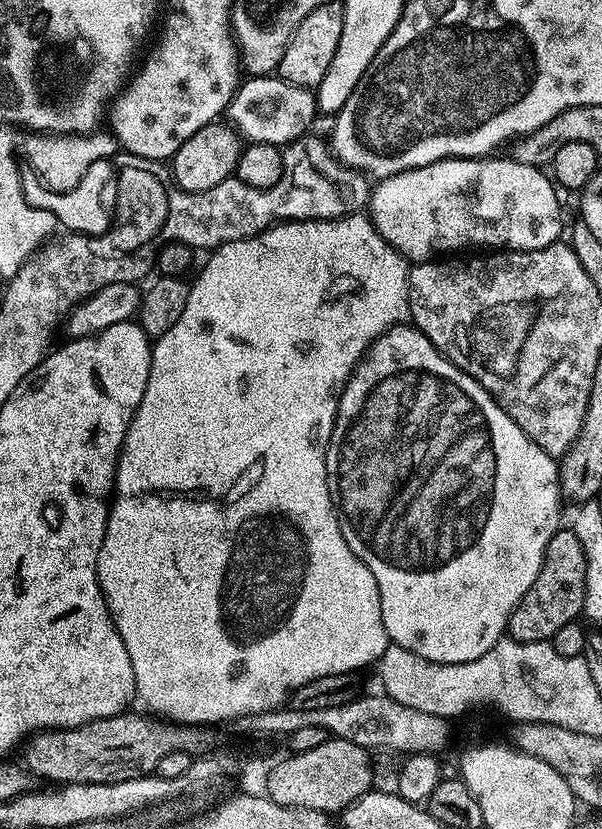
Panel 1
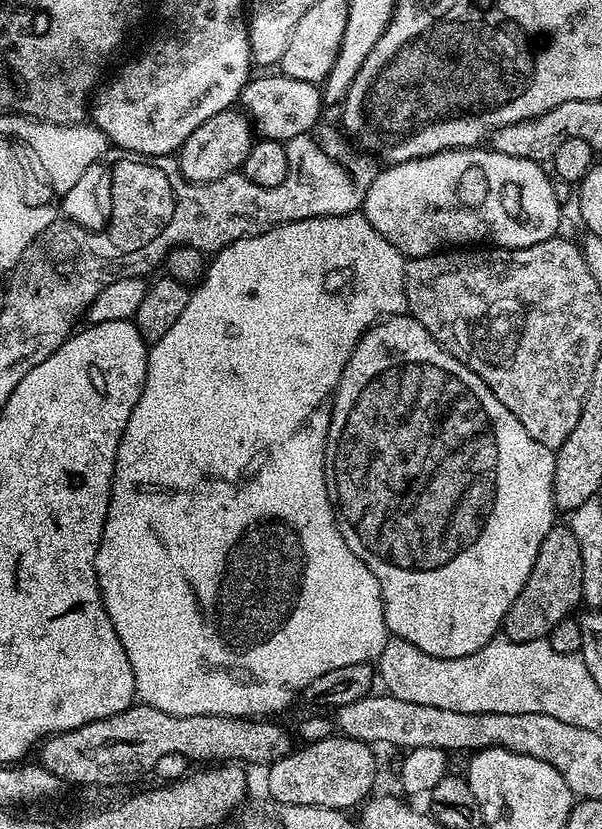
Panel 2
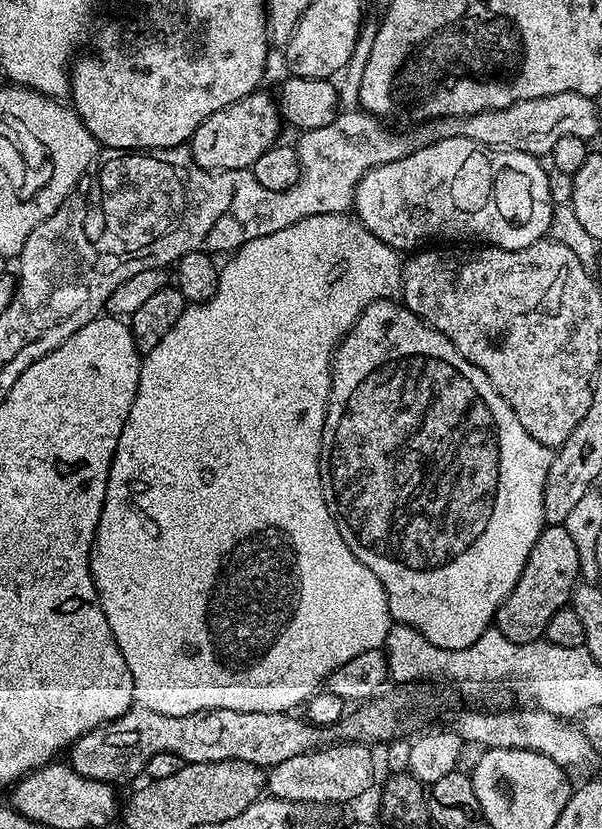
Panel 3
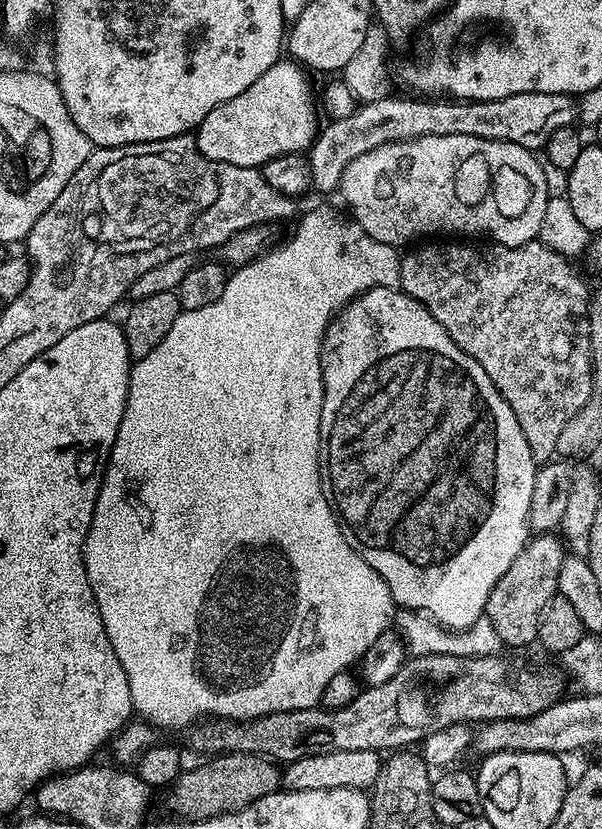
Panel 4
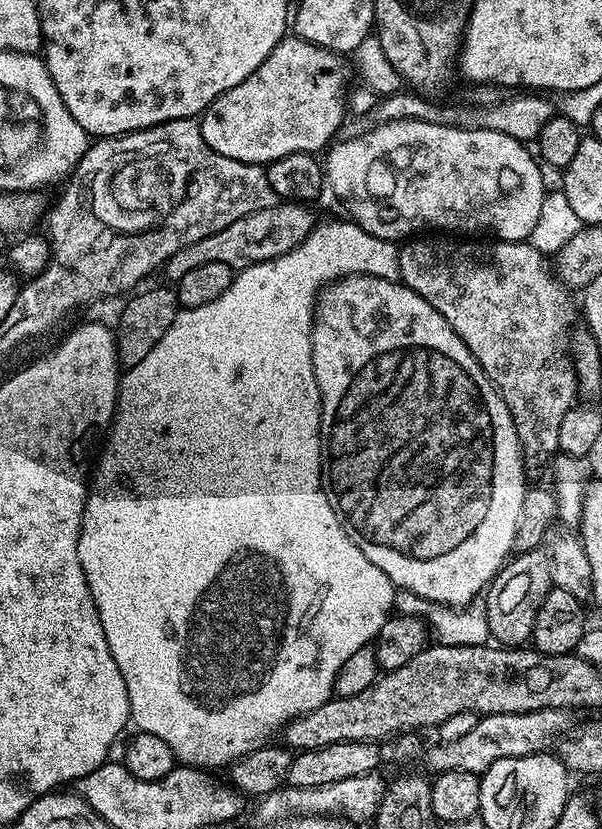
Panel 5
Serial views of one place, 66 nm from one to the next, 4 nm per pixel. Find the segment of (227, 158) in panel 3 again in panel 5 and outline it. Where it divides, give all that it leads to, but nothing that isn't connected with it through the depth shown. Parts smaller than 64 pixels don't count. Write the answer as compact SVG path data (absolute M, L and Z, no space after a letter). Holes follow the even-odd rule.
M295 34L285 35L246 82L226 90L199 117L206 146L226 158L261 166L286 154L323 153L346 117L350 83L344 60L343 55L327 52Z

